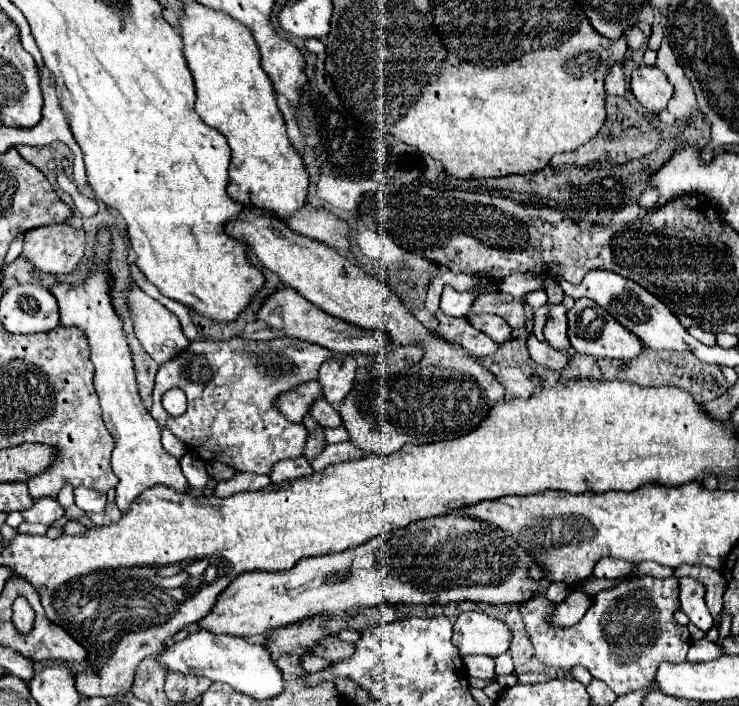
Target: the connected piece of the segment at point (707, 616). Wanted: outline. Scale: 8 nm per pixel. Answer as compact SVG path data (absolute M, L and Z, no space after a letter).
M680 578L680 608L682 612L690 618L690 622L694 626L698 626L700 630L710 630L714 626L712 614L708 612L706 604L704 604L704 586L694 580L694 578Z

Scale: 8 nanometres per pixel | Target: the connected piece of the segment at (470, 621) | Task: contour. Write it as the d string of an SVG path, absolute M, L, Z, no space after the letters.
M482 612L460 614L454 622L452 644L460 650L462 656L484 654L496 658L508 650L508 640L508 626L502 620L490 618Z

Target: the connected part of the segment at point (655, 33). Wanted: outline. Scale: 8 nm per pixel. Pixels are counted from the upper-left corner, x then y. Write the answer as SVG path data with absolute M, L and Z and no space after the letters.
M656 7L653 8L653 11L654 22L652 24L652 36L650 36L650 40L648 40L648 48L650 48L650 50L658 50L658 46L660 46L663 38L663 29L660 26L663 15Z

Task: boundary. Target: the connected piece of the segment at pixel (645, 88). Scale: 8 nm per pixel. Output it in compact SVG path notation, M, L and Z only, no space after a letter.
M640 66L632 76L630 88L636 100L652 114L664 110L674 92L664 72L660 72L656 66Z

